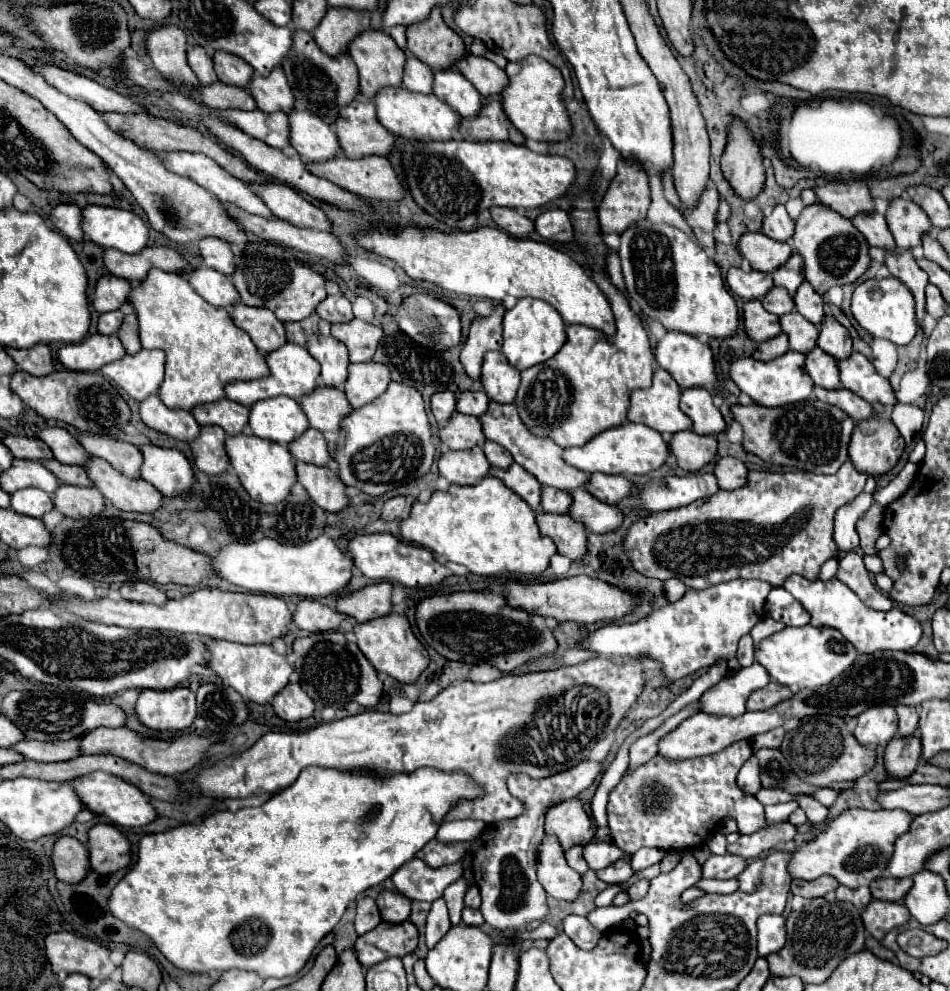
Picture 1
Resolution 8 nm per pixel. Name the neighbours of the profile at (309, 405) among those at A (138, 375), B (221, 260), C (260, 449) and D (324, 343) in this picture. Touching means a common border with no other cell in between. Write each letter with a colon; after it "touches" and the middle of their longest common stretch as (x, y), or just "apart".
A: apart
B: apart
C: apart
D: touches (331, 386)

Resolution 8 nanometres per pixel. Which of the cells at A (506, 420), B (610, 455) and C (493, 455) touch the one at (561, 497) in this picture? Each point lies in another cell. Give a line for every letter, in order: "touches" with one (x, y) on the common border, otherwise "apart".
A: touches (555, 487)
B: apart
C: apart

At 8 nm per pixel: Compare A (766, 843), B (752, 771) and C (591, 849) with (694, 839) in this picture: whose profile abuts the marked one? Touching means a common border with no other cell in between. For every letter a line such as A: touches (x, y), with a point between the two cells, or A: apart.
A: touches (754, 831)
B: touches (737, 782)
C: touches (619, 848)

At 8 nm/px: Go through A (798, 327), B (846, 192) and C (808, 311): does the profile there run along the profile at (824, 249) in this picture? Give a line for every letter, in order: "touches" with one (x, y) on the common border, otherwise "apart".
A: apart
B: touches (834, 211)
C: touches (813, 288)

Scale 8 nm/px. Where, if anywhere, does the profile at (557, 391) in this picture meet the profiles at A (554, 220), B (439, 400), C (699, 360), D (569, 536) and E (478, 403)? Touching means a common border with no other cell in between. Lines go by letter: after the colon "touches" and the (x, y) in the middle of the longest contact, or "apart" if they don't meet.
A: touches (572, 226)
B: apart
C: touches (654, 357)
D: apart
E: apart

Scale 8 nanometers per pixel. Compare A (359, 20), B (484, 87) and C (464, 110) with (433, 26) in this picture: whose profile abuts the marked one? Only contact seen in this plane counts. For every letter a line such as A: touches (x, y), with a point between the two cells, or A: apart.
A: apart
B: touches (458, 59)
C: touches (442, 68)

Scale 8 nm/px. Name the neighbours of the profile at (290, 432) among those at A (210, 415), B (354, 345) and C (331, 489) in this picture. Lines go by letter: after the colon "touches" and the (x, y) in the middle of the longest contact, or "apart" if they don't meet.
A: touches (247, 418)
B: apart
C: apart

